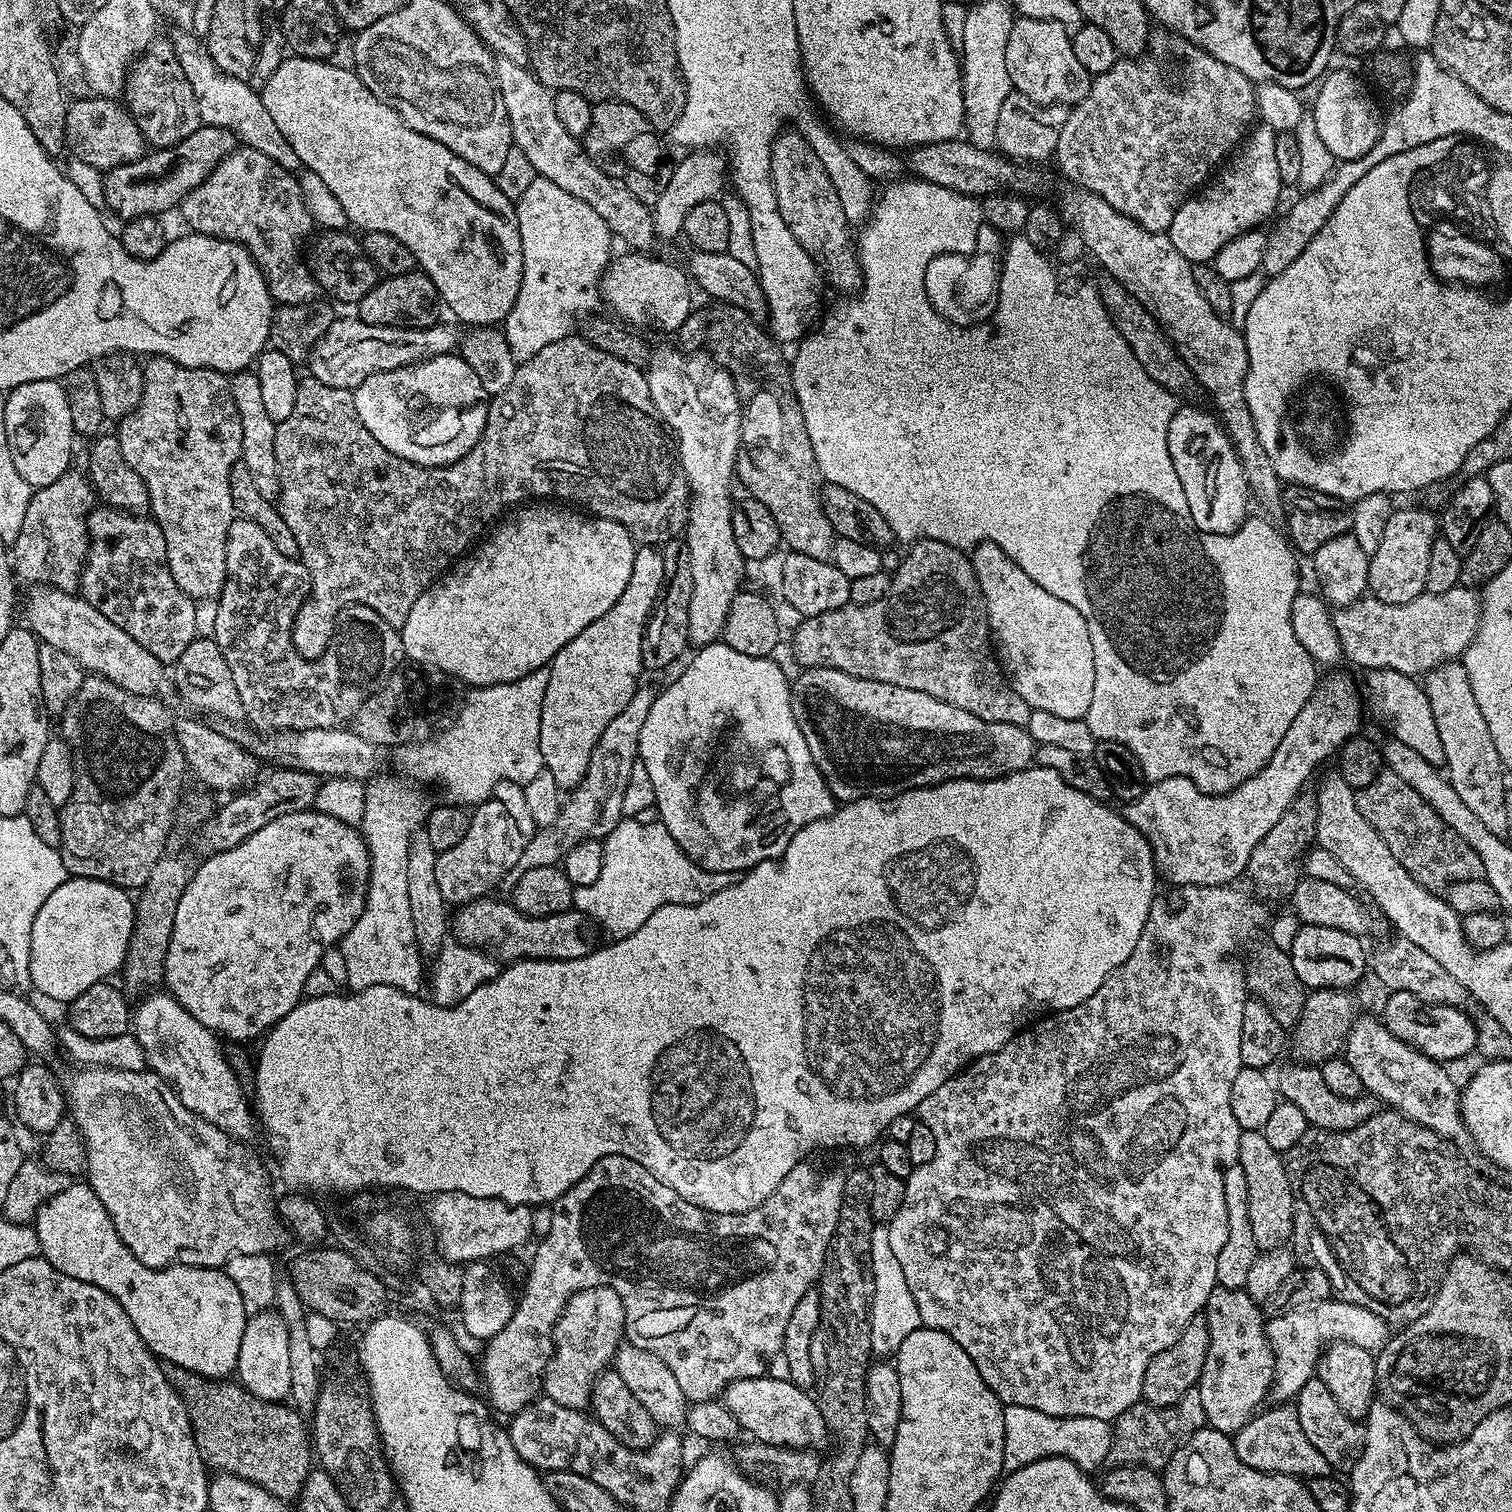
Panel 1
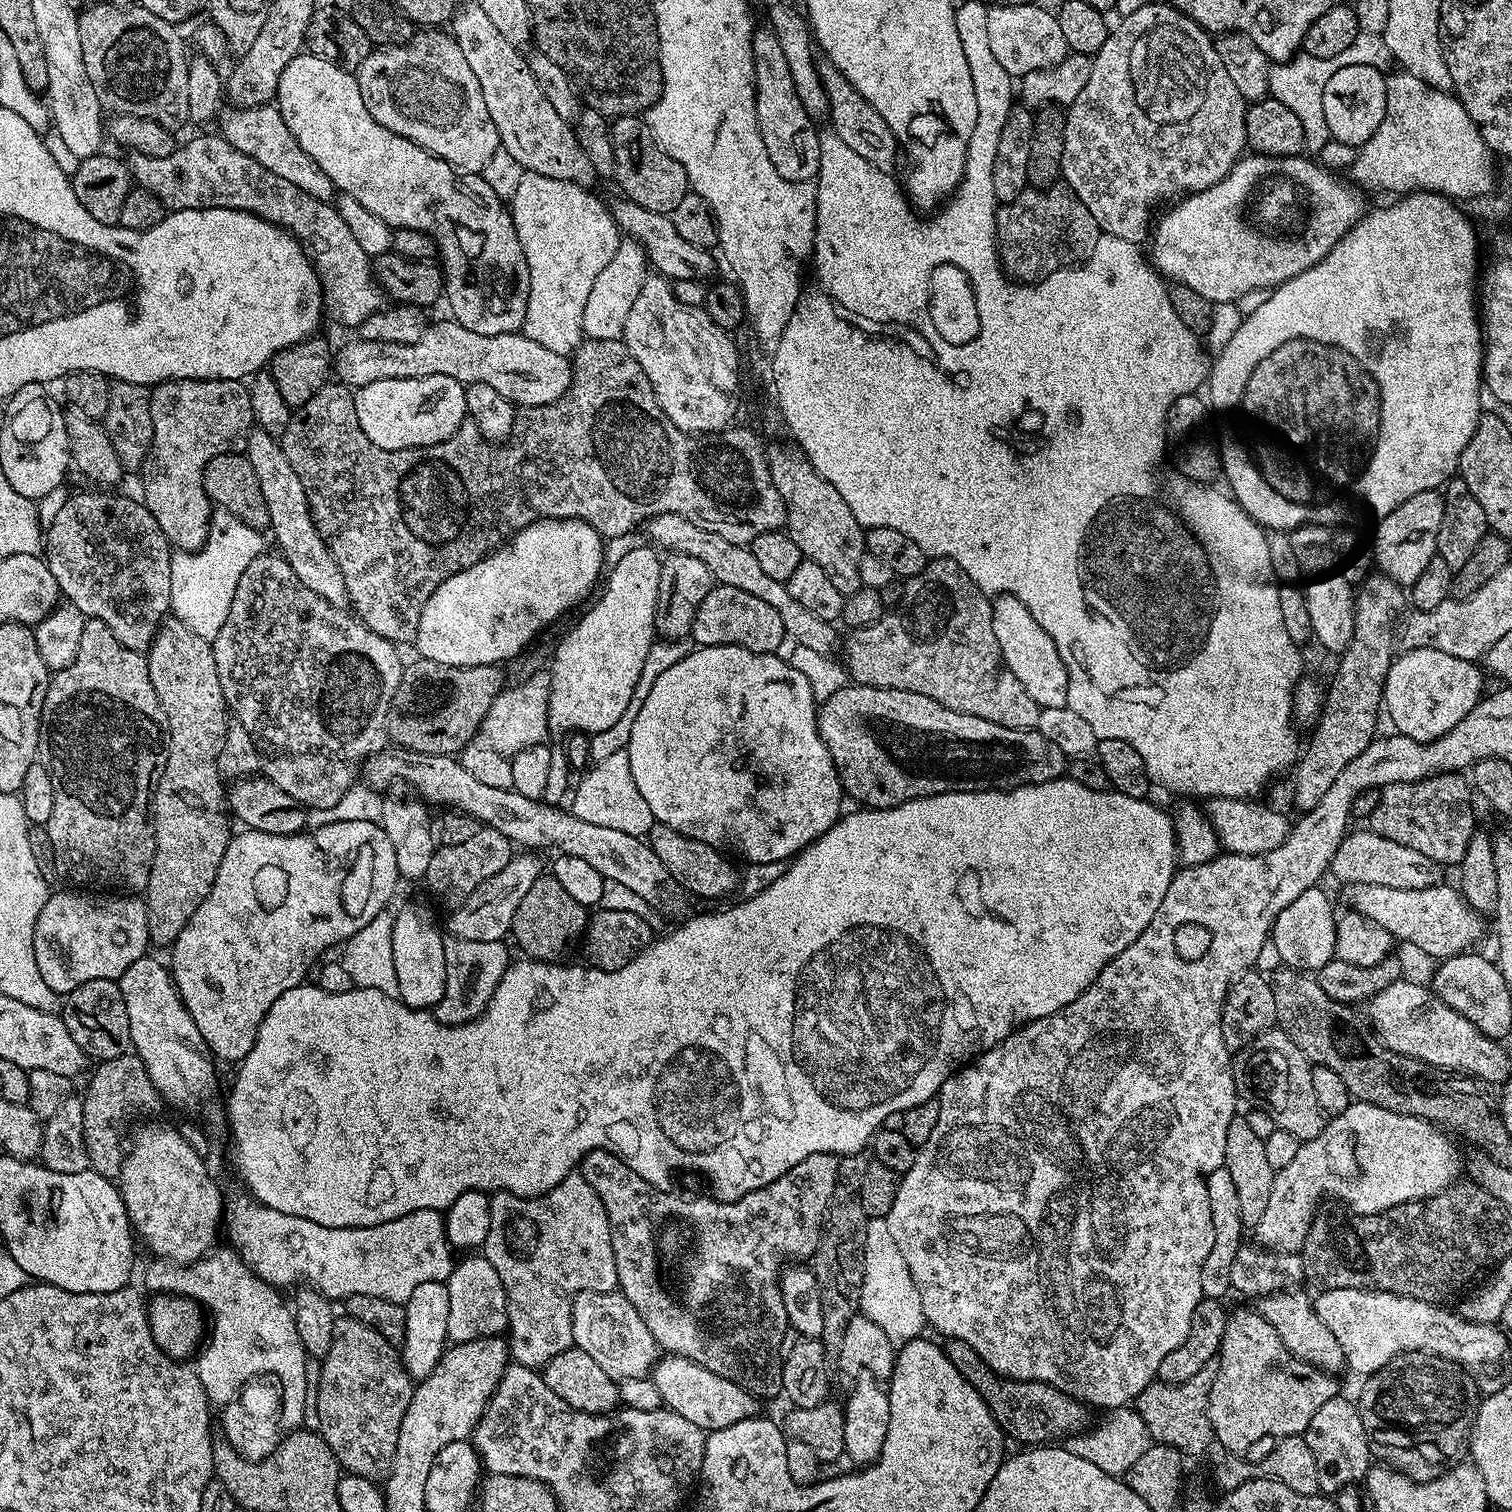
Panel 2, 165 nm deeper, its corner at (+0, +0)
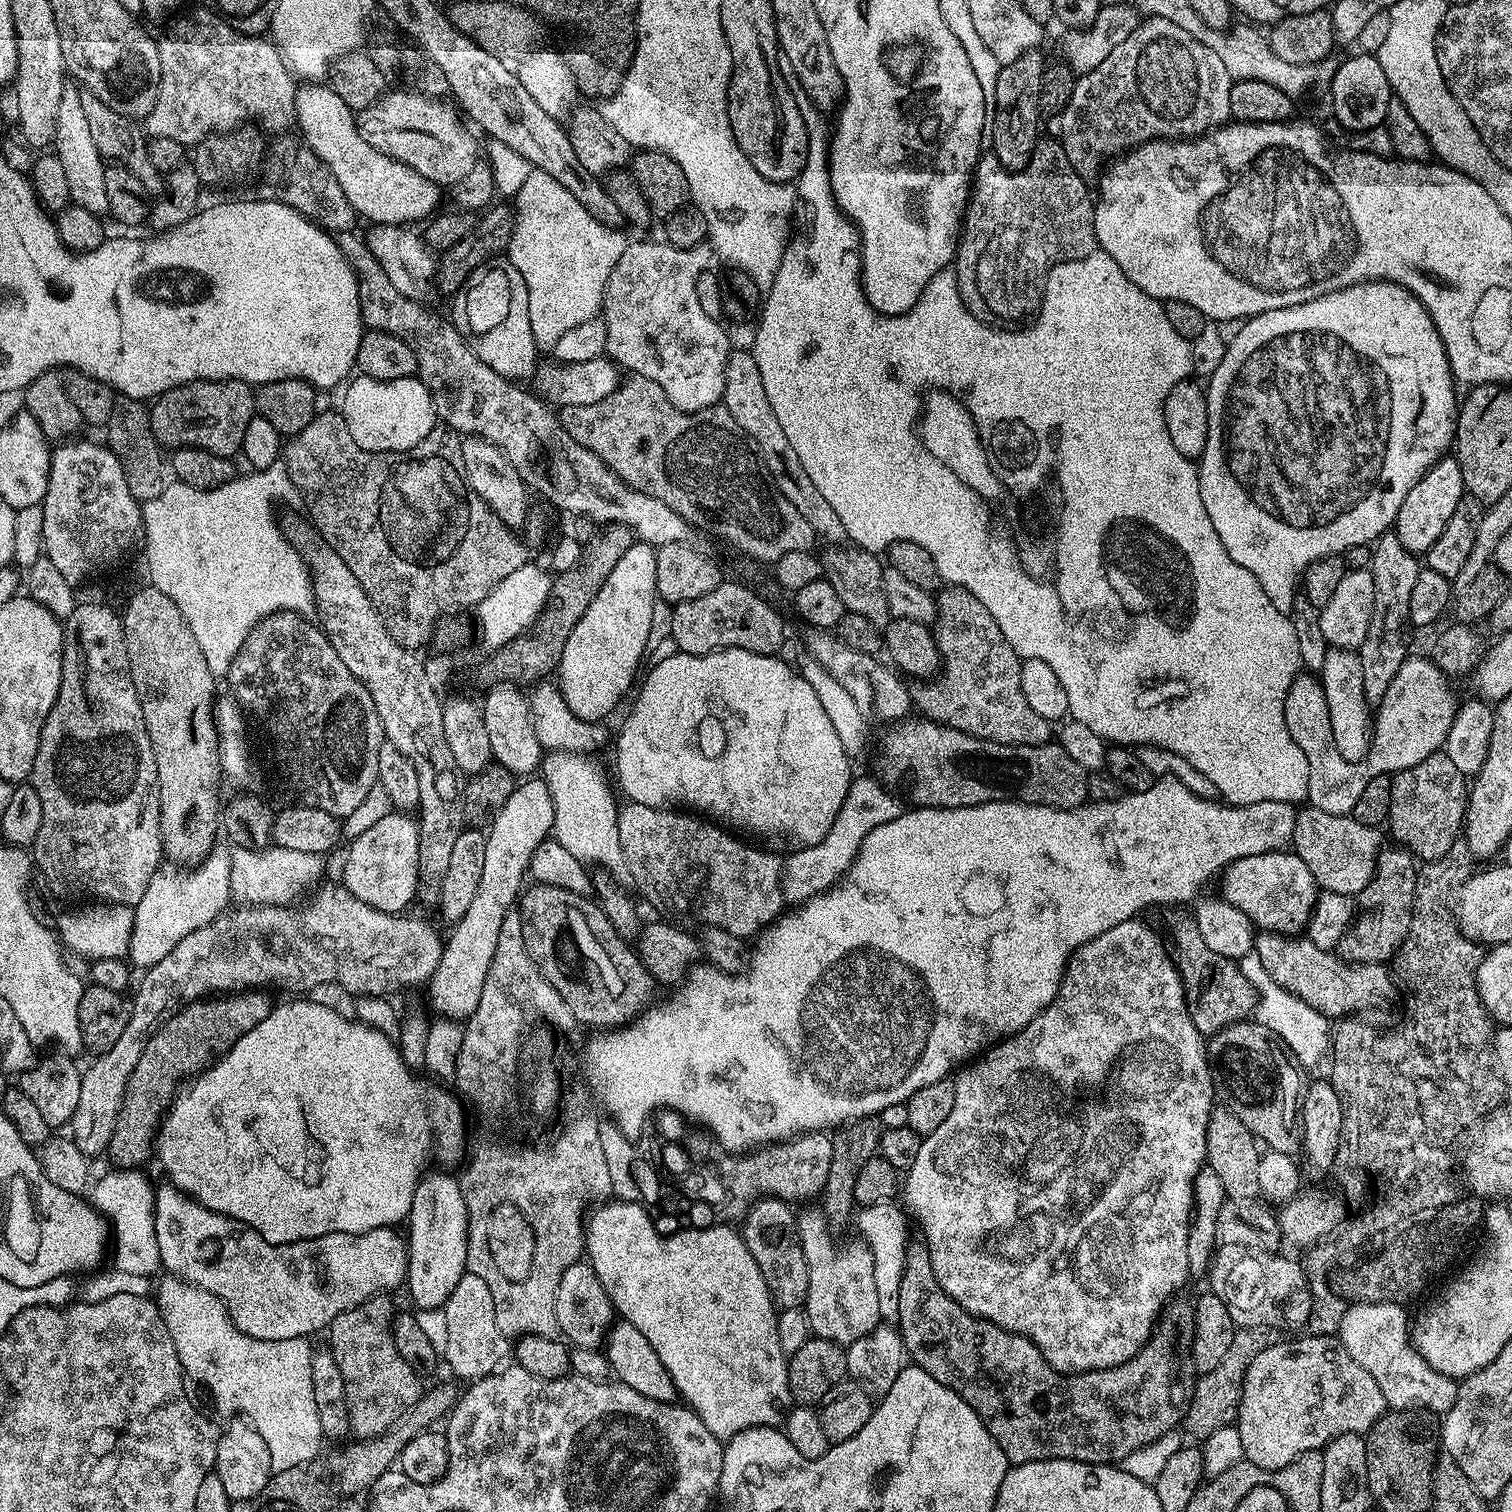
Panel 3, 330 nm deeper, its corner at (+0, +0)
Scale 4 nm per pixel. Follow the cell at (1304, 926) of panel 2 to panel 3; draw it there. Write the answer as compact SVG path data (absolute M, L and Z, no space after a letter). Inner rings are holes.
M1281 850L1238 858L1223 869L1219 880L1222 899L1244 911L1257 929L1281 932L1284 936L1294 936L1307 929L1318 895L1318 885L1306 862L1302 862L1295 852Z

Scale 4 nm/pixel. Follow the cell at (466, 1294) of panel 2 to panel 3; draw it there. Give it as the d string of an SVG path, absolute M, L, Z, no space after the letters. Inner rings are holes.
M465 1271L464 1277L458 1282L458 1286L454 1286L450 1298L444 1303L443 1312L446 1316L446 1348L442 1353L442 1360L443 1363L444 1360L448 1363L448 1368L454 1375L461 1376L464 1382L480 1380L483 1376L492 1375L509 1359L510 1340L502 1334L502 1330L498 1330L498 1322L494 1322L494 1300L490 1298L490 1290L487 1289L486 1282L482 1282L482 1278Z

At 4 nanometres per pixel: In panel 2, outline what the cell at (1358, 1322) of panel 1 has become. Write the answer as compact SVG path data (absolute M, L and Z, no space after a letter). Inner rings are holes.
M1335 1286L1321 1291L1314 1303L1318 1318L1330 1326L1330 1334L1344 1347L1345 1365L1361 1372L1361 1377L1382 1370L1405 1352L1429 1352L1461 1364L1480 1384L1501 1379L1500 1367L1508 1356L1509 1337L1496 1324L1473 1322L1455 1311L1447 1312L1439 1303L1365 1288Z

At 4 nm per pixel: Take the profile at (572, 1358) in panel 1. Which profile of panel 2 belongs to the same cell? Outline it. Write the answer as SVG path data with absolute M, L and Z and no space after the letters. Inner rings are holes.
M574 1170L554 1190L541 1196L495 1193L490 1199L490 1214L490 1230L482 1254L498 1270L498 1278L502 1278L506 1290L508 1350L515 1363L540 1370L555 1355L573 1347L572 1299L579 1292L614 1292L620 1287L610 1209L598 1198L594 1186Z

